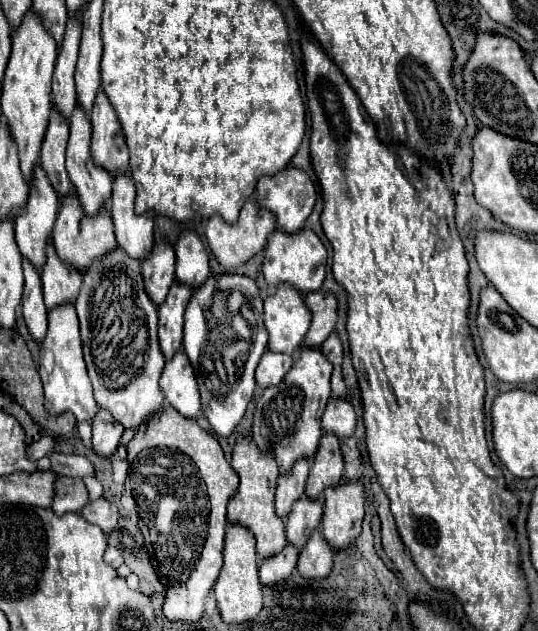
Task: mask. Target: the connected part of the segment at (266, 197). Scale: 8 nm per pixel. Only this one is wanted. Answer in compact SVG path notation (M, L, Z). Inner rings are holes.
M287 167L285 171L281 171L281 173L273 175L273 177L259 179L257 191L255 191L257 205L265 207L267 211L271 211L275 215L277 229L283 231L283 233L287 233L287 235L293 235L293 233L297 233L297 231L303 229L303 223L307 221L307 217L313 211L315 199L317 199L317 193L315 193L313 181L303 171L291 169L291 167Z

